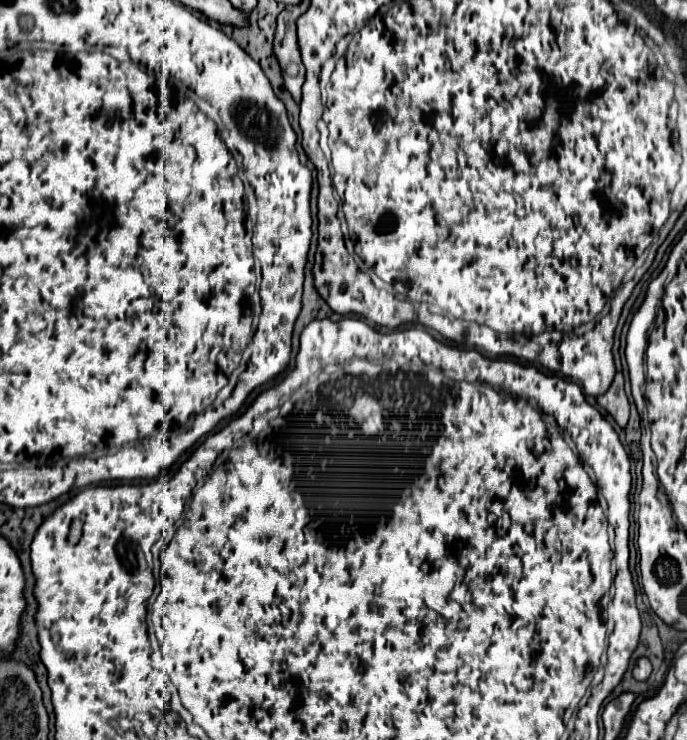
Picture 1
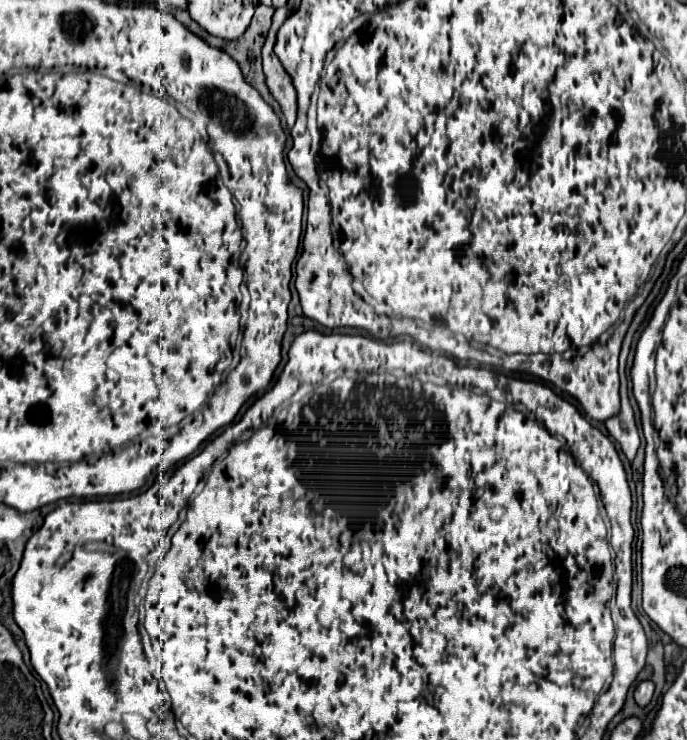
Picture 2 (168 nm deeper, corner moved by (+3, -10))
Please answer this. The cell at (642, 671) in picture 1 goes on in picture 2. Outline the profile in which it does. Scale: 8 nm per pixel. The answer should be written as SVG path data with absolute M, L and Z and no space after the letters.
M642 680L642 682L638 682L638 686L634 690L634 700L638 706L646 706L650 702L652 694L654 694L654 684L650 680Z

